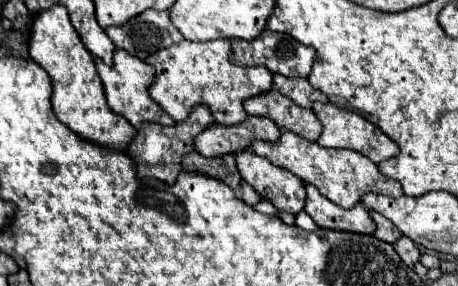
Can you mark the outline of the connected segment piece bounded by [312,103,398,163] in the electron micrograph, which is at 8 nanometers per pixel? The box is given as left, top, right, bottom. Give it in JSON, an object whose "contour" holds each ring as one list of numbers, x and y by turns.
{"contour":[[314,103,312,111,316,113,316,117,324,125,324,131,322,131,320,139,318,139,318,145,322,145,326,149,338,149,338,147,352,149,352,151,358,151,358,153,366,155,374,163,382,163,382,161,398,155,398,145,388,135,384,135,376,125,366,121,364,117,360,117,360,115,356,115,352,111,340,109,340,107,332,105,332,103]]}

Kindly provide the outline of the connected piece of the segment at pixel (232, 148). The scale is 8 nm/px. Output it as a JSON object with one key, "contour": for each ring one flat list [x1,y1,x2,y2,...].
{"contour":[[248,117,244,123,234,127,222,127,218,123,210,125,196,137,196,151,204,157,216,155,236,155,246,151,252,141,262,139,274,143,280,137,280,129,268,117]]}

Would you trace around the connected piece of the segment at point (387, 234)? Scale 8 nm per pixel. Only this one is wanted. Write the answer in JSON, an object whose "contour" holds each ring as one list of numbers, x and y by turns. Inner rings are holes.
{"contour":[[370,211,370,217,372,217,374,223,376,223,376,231,374,231,374,237,376,237,376,239,386,241,386,243,394,243,394,241,398,241,398,239,402,237,400,229,398,229,392,221,388,221,386,217,382,217,380,213]]}

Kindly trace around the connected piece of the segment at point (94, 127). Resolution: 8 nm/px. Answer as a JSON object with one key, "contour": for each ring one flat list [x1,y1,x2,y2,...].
{"contour":[[54,5,46,11,40,11,34,17,30,33,30,59,48,71,54,85,52,107,56,117,66,127,70,127,84,141,126,153,130,141,136,135,136,129,108,107,94,57,82,45,76,29,68,19,68,11,62,5]]}

